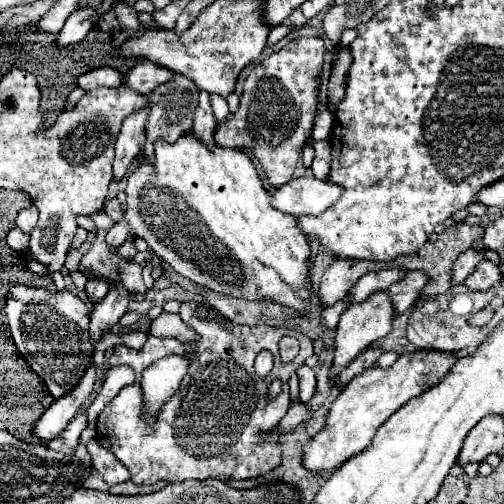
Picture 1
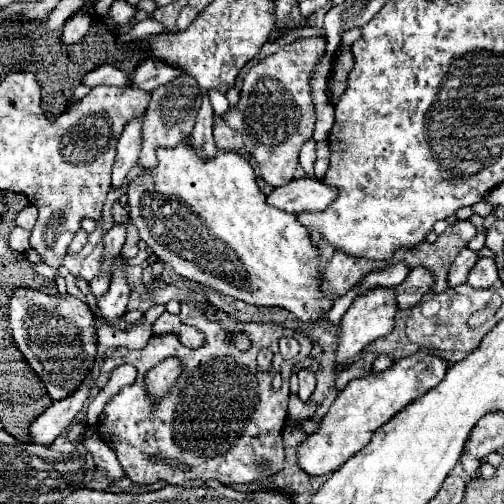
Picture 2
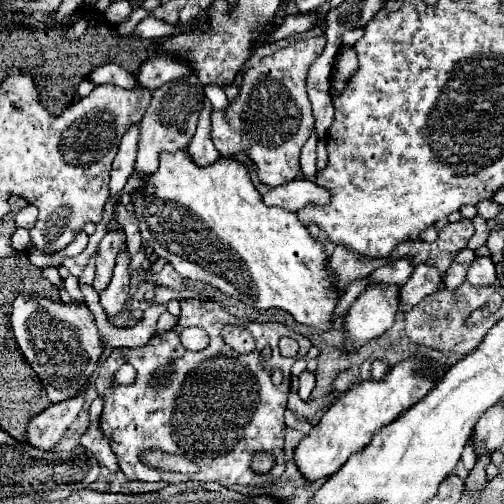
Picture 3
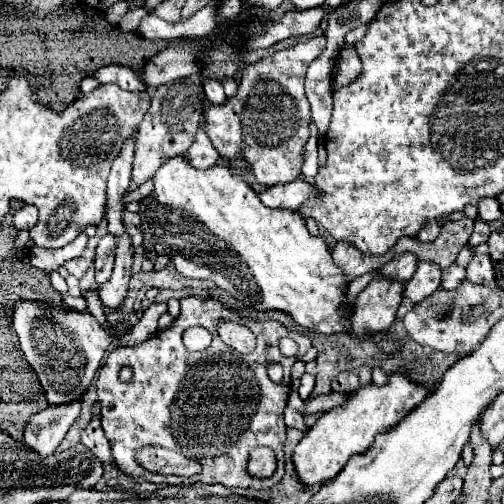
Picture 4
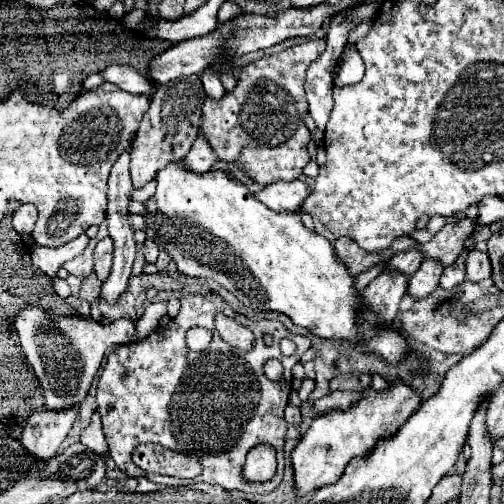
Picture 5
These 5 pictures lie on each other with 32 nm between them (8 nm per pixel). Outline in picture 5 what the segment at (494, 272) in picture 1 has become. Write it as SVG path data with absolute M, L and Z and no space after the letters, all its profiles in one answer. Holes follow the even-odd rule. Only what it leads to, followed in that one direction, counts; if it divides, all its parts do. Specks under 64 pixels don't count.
M470 250L468 262L466 262L466 278L470 282L482 282L482 280L492 278L492 266L490 266L488 254L478 252L478 250Z

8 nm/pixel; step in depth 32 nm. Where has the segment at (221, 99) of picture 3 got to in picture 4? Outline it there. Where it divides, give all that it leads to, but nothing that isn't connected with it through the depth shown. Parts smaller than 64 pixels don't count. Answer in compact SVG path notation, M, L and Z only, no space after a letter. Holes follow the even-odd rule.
M204 80L204 92L206 92L206 98L214 104L214 106L222 106L226 102L226 94L224 94L224 88L220 82L216 80Z

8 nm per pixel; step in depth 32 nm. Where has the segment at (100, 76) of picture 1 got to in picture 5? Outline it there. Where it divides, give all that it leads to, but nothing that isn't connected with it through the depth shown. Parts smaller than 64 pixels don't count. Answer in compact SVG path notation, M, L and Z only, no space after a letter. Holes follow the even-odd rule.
M108 66L108 68L100 70L100 74L102 74L104 82L118 84L126 92L132 92L132 94L150 94L152 92L152 84L148 84L148 80L144 80L144 76L130 66Z

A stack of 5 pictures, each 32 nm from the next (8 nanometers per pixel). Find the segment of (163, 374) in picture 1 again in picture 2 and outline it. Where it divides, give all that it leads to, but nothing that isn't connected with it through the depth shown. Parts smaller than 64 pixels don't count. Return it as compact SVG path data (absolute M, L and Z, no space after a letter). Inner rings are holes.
M166 358L154 368L150 368L144 376L144 386L148 396L160 402L176 386L182 372L184 372L184 366L180 364L178 358Z

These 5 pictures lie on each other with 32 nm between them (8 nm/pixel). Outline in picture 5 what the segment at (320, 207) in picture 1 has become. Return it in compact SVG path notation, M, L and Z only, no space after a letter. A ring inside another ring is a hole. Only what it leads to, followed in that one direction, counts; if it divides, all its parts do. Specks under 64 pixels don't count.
M302 180L276 182L256 194L260 202L264 202L270 210L278 210L278 212L284 212L284 210L296 212L308 196L310 196L310 188Z

